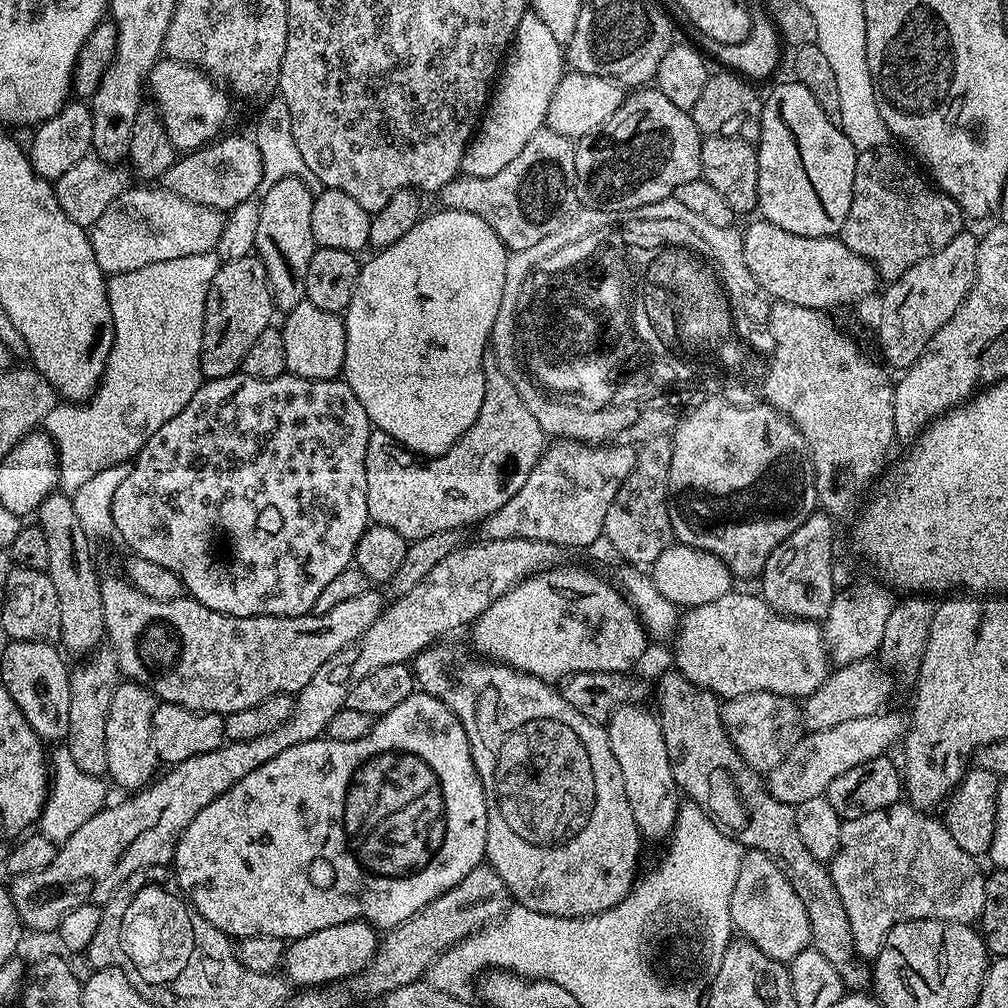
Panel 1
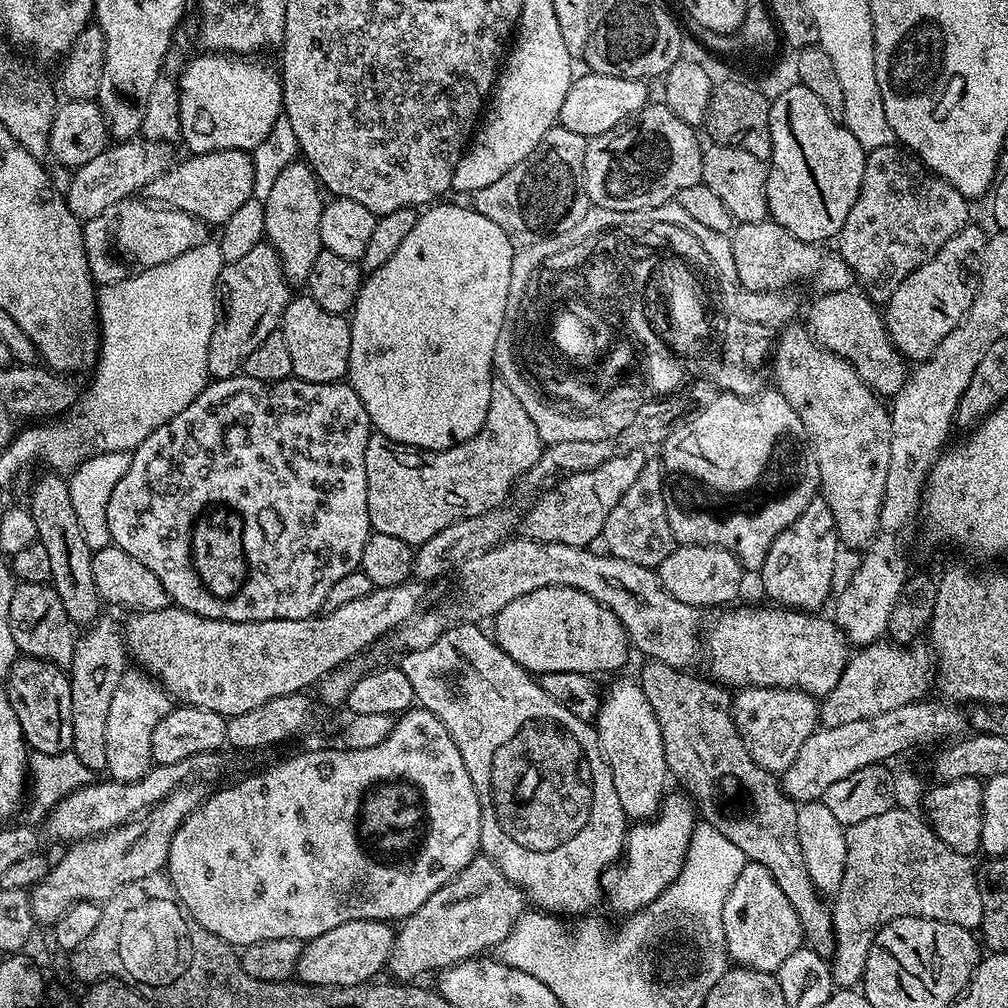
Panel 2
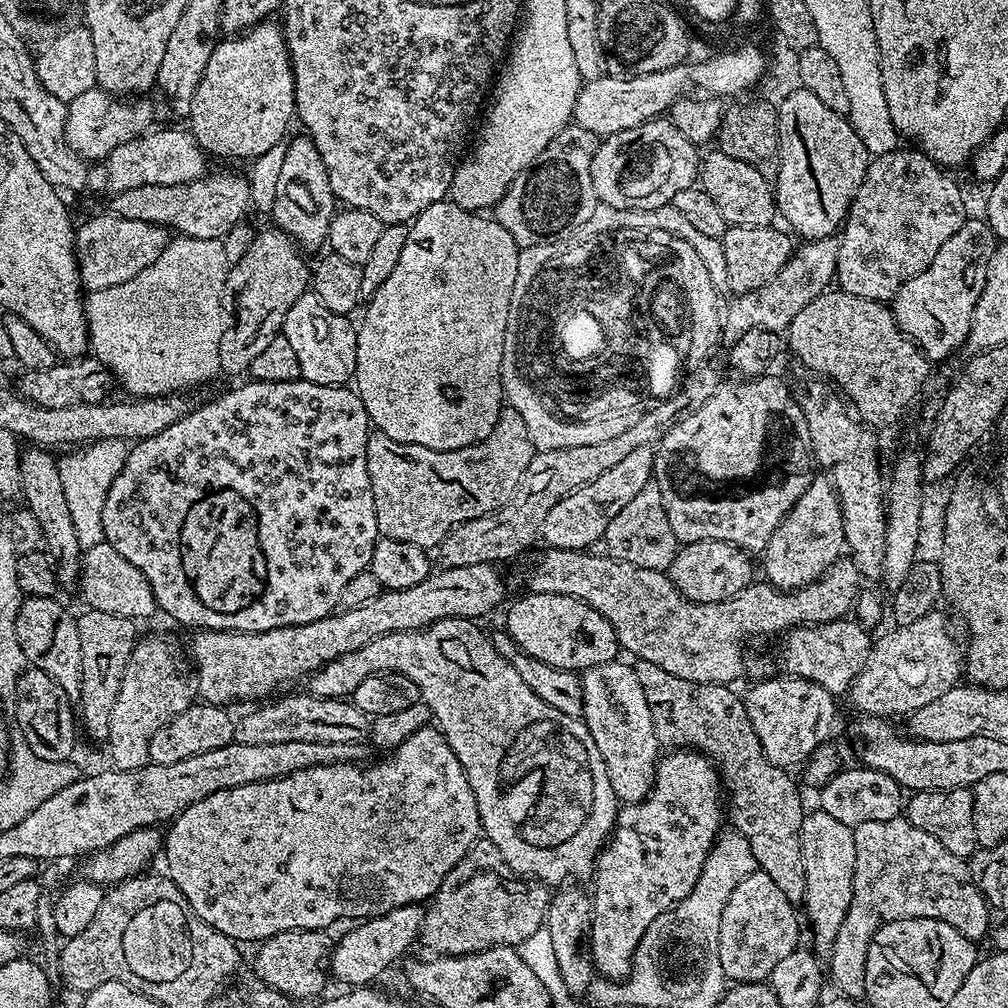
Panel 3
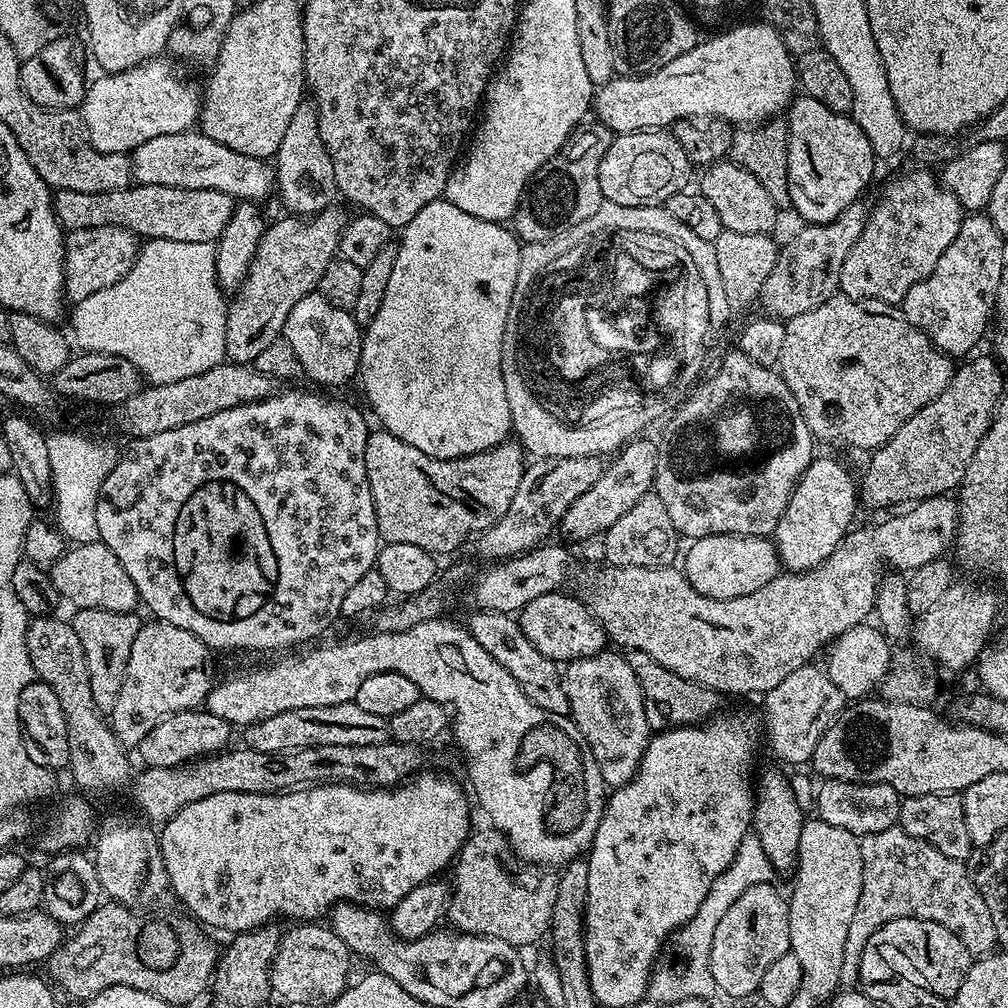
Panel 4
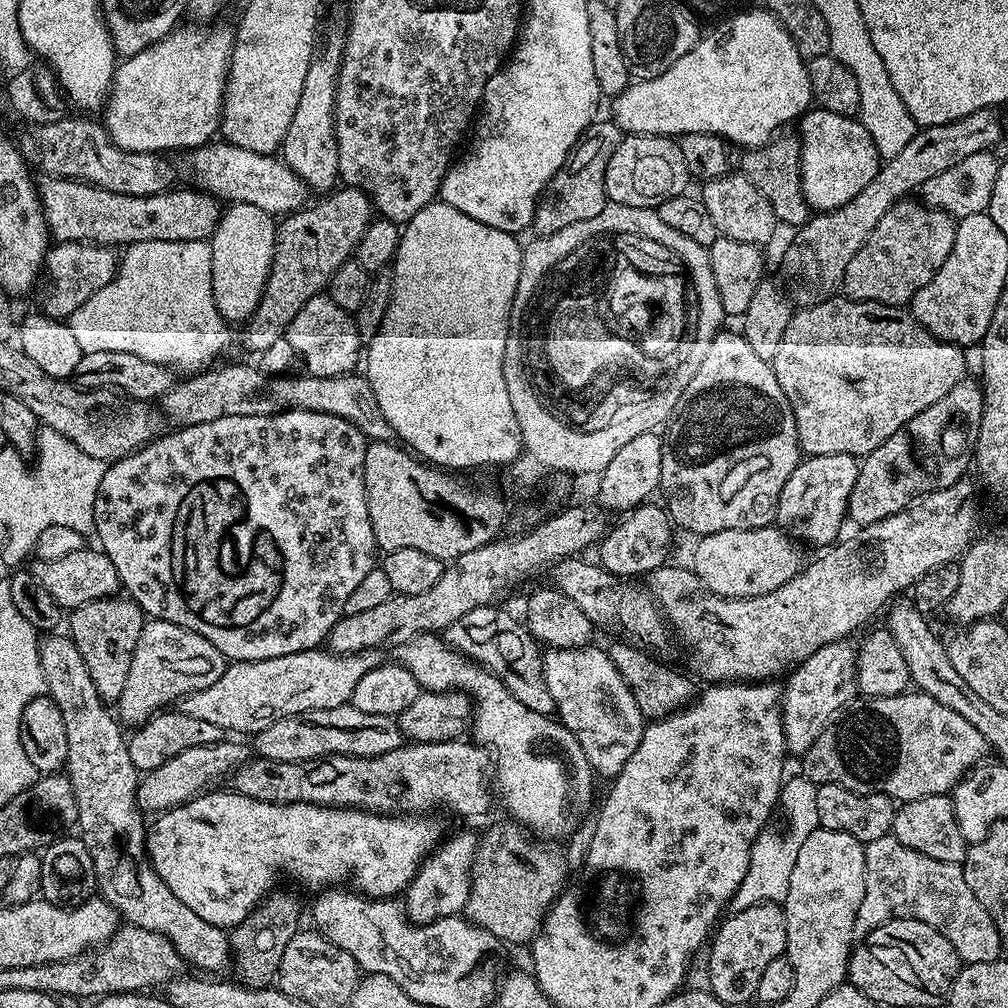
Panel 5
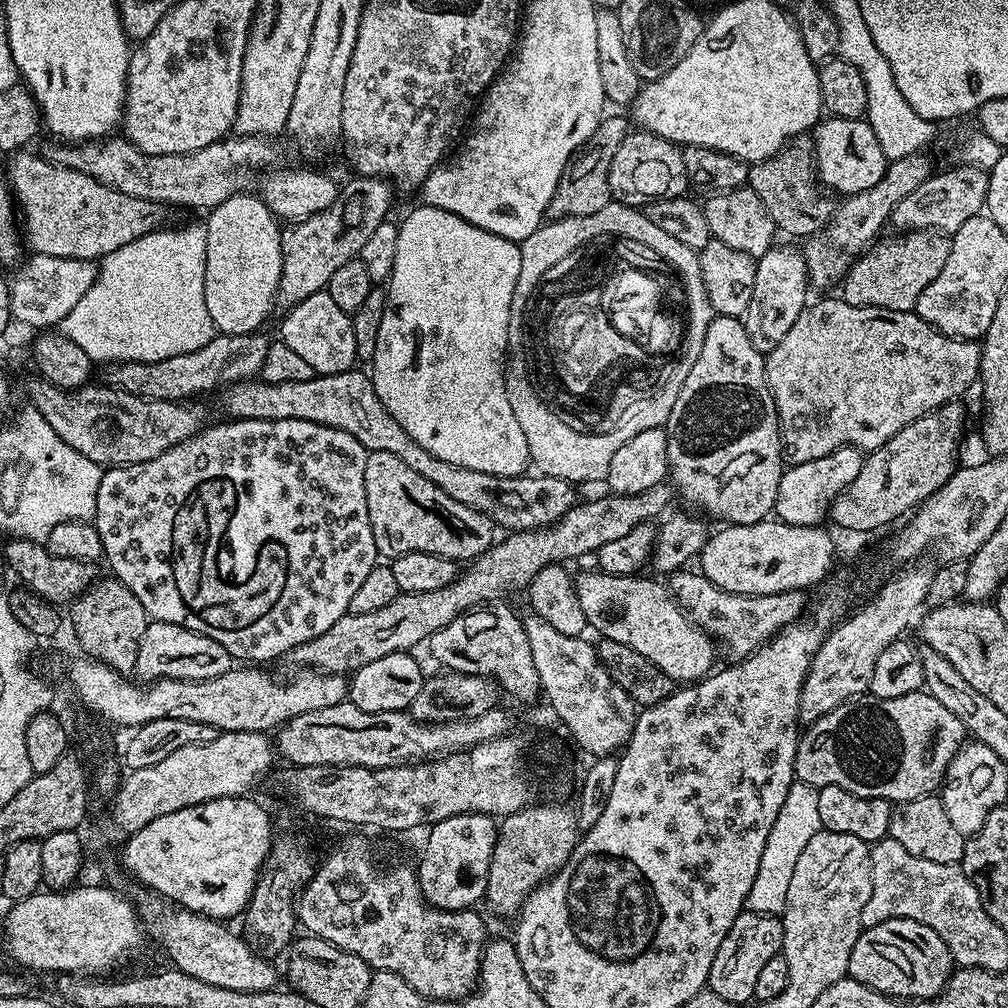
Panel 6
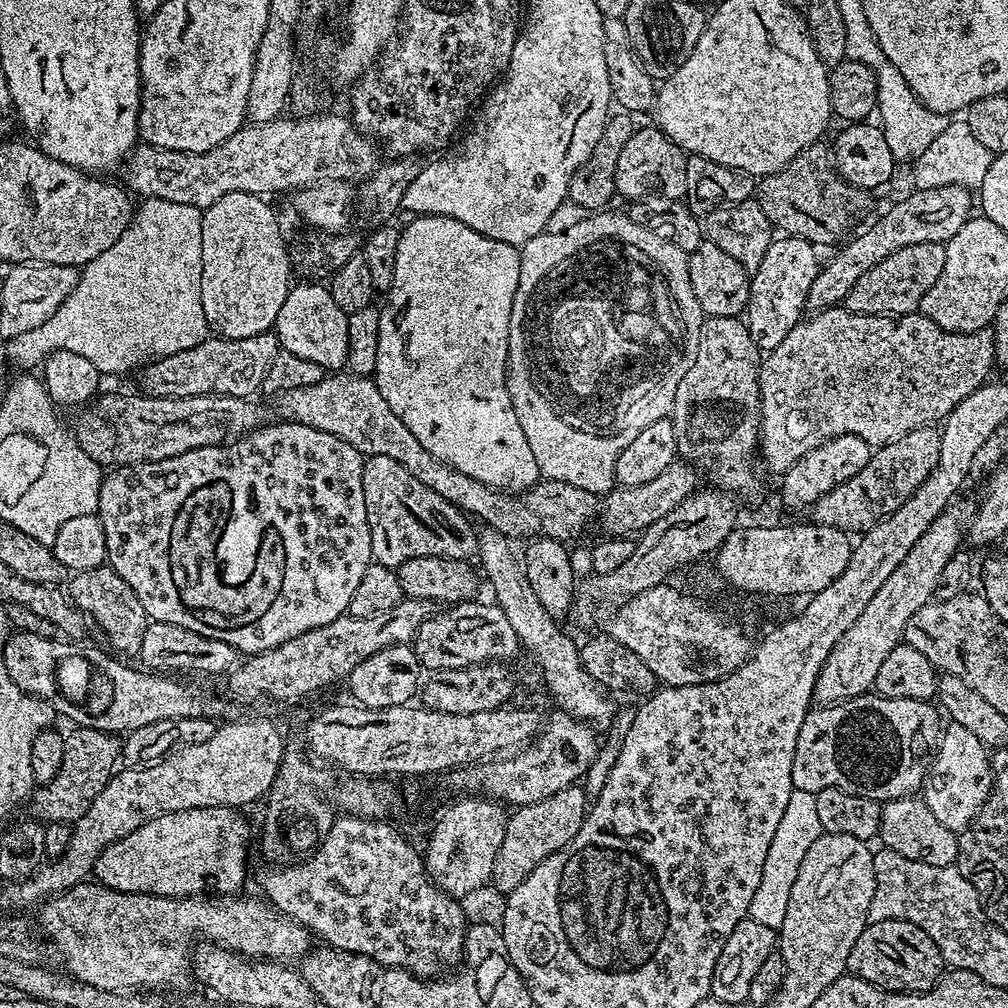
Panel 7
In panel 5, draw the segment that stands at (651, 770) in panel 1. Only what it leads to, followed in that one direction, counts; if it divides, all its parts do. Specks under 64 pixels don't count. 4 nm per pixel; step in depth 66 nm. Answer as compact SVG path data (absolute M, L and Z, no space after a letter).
M592 647L548 648L543 653L544 677L556 703L555 715L578 738L578 746L582 746L593 773L614 778L630 762L630 754L638 750L646 721L618 666L603 647Z

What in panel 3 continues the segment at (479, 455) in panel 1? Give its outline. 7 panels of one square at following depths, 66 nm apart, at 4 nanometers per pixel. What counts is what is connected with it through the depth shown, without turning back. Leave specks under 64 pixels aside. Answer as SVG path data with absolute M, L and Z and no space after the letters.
M509 407L501 411L494 430L490 430L486 438L458 450L426 450L426 446L394 442L394 438L386 438L386 434L369 431L366 442L366 470L370 474L374 514L378 518L380 535L394 538L398 542L414 542L414 546L422 546L425 550L435 549L454 526L485 516L502 507L514 494L522 474L526 474L526 466L530 466L537 451L530 442L530 430L526 430L522 414Z

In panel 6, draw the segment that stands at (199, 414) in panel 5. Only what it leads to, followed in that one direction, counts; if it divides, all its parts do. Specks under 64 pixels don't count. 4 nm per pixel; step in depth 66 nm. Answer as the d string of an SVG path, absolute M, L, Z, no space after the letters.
M349 370L342 374L329 376L313 375L306 382L266 382L259 378L241 380L238 384L229 384L223 389L224 408L229 417L238 420L285 420L298 418L306 422L318 422L322 426L330 426L338 430L346 430L346 434L354 434L358 442L369 452L385 452L394 454L394 458L402 458L410 470L422 474L429 482L434 482L438 490L443 490L454 498L454 502L462 502L462 506L470 506L470 510L478 510L478 514L486 514L497 529L508 528L509 533L532 532L535 528L543 528L557 524L566 513L578 503L577 489L562 478L554 478L543 474L525 474L523 476L495 476L482 474L478 470L466 470L466 466L454 466L450 462L442 462L442 458L434 458L430 450L422 450L398 422L394 422L394 414L382 406L382 398L372 385L371 375L367 371Z

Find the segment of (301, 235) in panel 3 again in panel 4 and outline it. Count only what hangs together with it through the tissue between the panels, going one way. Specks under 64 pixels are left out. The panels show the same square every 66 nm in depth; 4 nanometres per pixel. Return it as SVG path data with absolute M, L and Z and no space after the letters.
M300 103L298 110L294 110L294 118L290 118L282 146L278 146L274 157L274 188L288 207L285 209L301 218L315 216L335 201L332 199L337 199L334 162L330 162L330 154L322 142L315 103Z

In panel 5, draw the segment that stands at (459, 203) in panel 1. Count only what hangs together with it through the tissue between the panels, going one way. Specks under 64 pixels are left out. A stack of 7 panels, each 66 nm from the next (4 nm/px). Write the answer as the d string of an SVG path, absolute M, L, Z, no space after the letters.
M608 118L597 119L586 129L583 139L572 149L568 161L553 174L547 188L539 195L530 225L536 236L549 236L558 230L566 230L566 226L574 226L574 222L586 222L586 218L602 214L606 203L604 194L606 166L621 139L620 127Z

